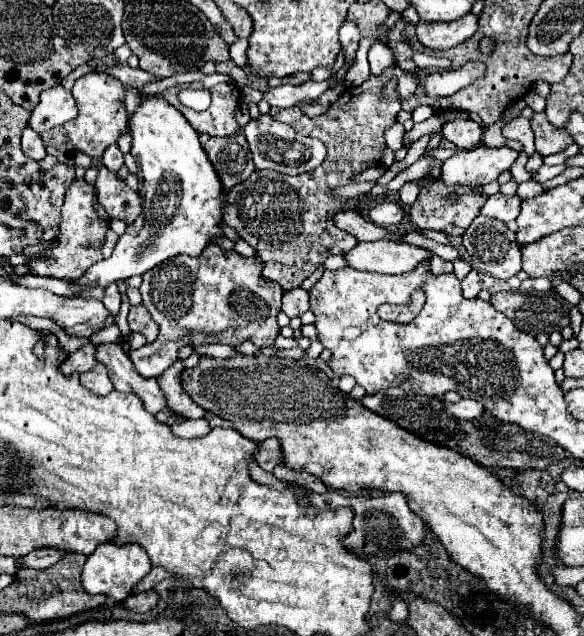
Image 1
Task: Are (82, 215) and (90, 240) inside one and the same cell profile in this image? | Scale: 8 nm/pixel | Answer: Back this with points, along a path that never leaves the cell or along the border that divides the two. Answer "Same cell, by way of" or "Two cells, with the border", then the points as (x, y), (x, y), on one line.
Same cell, by way of (80, 230)

